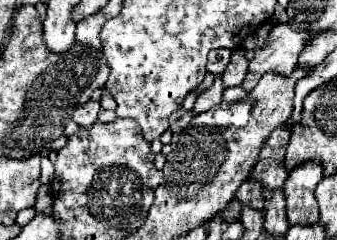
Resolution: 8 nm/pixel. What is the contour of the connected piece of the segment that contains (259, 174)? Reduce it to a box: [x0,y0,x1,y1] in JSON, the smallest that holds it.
[249,128,291,190]

